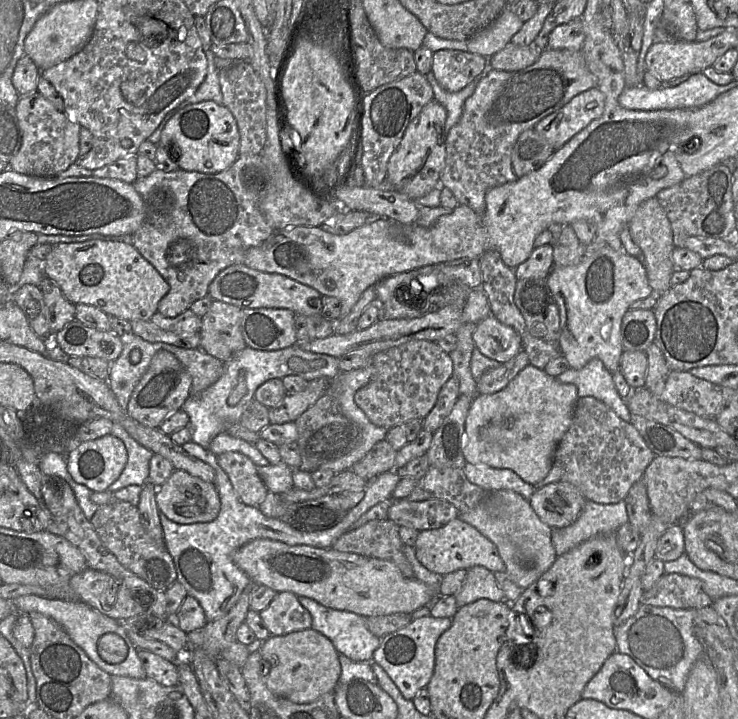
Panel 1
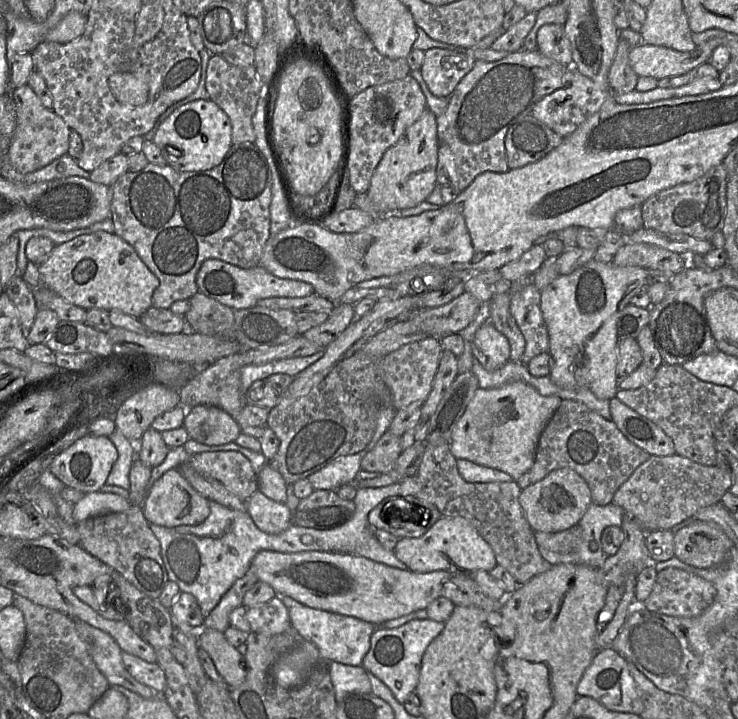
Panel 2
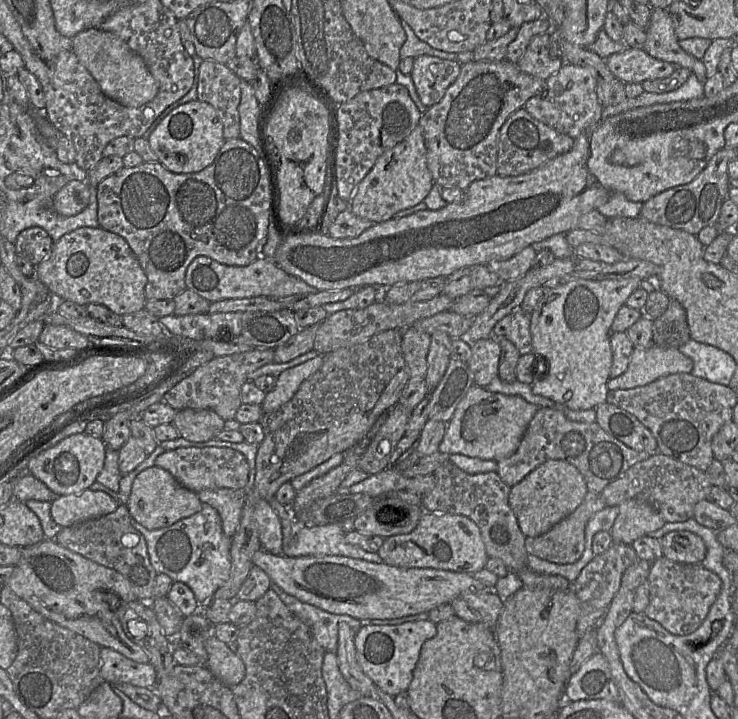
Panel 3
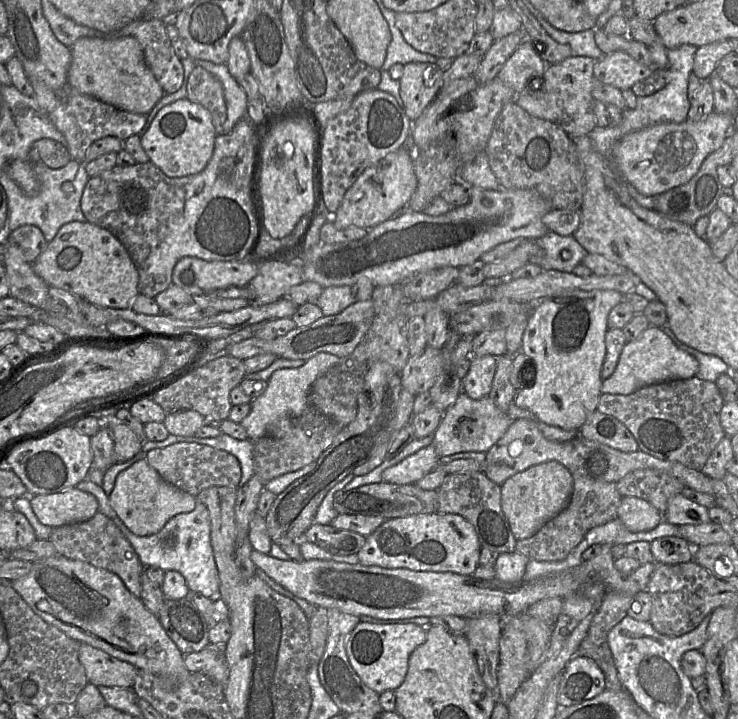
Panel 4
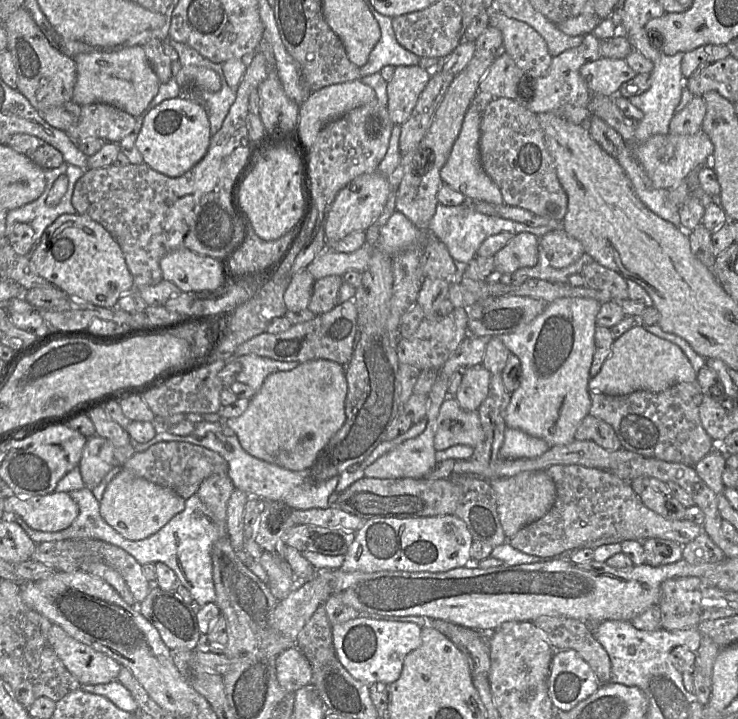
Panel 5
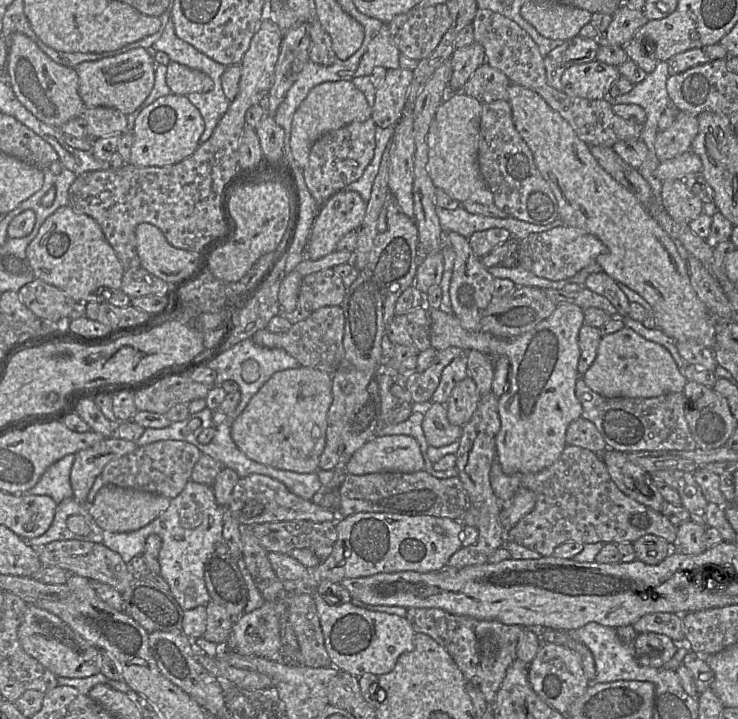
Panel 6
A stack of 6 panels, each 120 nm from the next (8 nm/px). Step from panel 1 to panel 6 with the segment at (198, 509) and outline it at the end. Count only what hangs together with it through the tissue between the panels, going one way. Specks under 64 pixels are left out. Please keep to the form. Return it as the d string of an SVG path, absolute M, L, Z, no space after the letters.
M105 484L89 505L90 514L104 530L131 532L141 529L167 510L171 499L159 494L114 484Z

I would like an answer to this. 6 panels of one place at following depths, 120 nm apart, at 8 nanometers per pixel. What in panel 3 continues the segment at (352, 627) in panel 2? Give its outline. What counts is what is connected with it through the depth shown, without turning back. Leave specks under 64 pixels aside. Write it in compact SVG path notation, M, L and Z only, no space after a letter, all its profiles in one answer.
M273 582L271 588L278 593L280 599L291 612L310 628L312 634L326 652L336 653L340 623L347 622L356 628L364 626L364 623L359 619L348 615L330 613L314 605L302 602Z

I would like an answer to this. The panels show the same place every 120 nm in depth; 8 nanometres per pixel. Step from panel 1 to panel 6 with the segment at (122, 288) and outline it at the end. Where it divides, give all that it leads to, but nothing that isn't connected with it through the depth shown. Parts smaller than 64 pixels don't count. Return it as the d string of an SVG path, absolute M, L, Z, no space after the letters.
M70 205L58 208L46 219L26 249L26 262L36 279L57 287L77 302L107 302L114 291L121 289L125 272L100 225L93 218L76 212Z

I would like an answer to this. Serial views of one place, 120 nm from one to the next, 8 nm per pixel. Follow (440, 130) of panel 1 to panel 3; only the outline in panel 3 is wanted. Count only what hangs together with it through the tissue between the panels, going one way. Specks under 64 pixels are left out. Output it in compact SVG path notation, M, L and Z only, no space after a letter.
M417 125L402 142L379 156L348 201L348 209L356 216L376 224L423 202L435 184L427 166L426 152L423 131Z

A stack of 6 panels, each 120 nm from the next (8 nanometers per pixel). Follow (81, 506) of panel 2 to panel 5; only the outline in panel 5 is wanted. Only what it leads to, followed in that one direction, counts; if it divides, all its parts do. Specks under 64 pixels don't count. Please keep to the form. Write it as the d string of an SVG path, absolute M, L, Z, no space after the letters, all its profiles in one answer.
M54 491L37 496L7 496L4 511L19 515L34 530L57 532L73 523L79 508L69 493Z

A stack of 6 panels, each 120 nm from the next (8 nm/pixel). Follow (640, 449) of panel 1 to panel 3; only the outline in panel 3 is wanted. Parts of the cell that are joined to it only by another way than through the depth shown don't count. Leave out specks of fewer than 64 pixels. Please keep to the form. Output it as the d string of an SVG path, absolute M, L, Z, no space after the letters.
M540 408L531 419L519 447L510 457L497 462L496 473L512 487L548 460L563 460L575 466L583 475L588 492L601 494L604 488L621 478L635 465L650 458L645 451L636 451L606 433L596 421L582 423L568 419L562 411Z

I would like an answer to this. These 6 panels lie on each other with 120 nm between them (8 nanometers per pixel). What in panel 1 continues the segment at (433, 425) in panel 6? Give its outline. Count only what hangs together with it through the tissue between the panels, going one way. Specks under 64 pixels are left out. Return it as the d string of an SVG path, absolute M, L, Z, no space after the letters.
M527 365L502 390L493 394L478 394L472 399L464 431L463 454L466 462L510 469L525 482L538 483L552 467L556 448L571 425L578 399L574 384L562 383L543 369Z

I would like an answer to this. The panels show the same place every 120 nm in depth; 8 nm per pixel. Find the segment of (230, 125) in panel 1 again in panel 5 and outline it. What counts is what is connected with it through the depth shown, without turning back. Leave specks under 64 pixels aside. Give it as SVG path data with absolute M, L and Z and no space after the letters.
M183 96L164 100L145 116L136 139L143 163L169 177L180 177L193 168L208 151L210 123L205 108Z

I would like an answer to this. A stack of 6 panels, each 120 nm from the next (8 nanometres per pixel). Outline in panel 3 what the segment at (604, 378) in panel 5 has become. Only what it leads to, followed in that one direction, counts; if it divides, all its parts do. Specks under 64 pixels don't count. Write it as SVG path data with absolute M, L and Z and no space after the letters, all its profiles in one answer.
M655 344L648 348L635 348L631 354L626 371L617 378L609 379L607 388L609 391L633 389L645 386L670 374L690 373L692 369L692 359L676 348L660 347Z

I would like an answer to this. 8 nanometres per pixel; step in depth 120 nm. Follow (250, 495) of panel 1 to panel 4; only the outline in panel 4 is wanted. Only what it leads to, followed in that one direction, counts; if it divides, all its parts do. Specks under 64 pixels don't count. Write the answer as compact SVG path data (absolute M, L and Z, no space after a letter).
M194 442L152 449L147 452L145 460L165 481L193 496L213 486L238 488L242 475L240 462L233 454Z

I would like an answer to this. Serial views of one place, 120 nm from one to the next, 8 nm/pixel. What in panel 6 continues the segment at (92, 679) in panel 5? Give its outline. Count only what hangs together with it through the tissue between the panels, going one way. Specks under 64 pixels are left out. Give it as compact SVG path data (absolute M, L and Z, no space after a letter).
M29 604L18 628L24 651L57 676L87 678L101 672L99 649L91 645L55 614Z

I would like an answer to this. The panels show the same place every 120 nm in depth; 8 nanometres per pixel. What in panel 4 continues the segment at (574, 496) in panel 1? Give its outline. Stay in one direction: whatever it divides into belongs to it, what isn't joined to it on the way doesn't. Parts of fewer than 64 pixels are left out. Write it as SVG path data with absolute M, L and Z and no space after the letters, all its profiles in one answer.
M549 461L533 465L508 478L501 485L501 508L517 540L532 537L546 522L570 503L573 475L562 464Z

